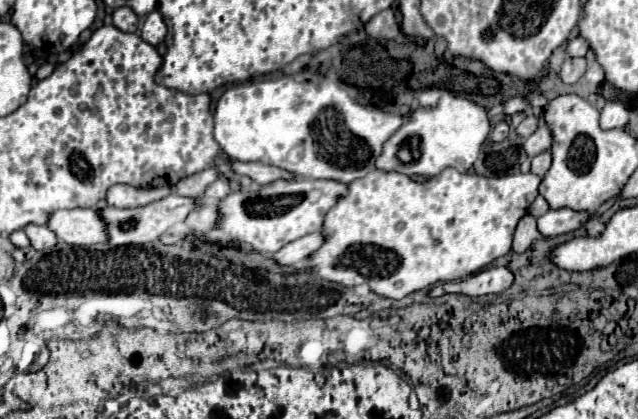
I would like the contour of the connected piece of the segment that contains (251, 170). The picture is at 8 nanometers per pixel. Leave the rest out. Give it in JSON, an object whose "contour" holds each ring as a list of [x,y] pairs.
{"contour":[[[231,160],[229,168],[233,170],[233,174],[237,174],[237,176],[249,176],[257,184],[271,184],[273,180],[279,180],[279,178],[293,178],[293,174],[289,174],[289,172],[285,172],[285,170],[277,168],[277,166],[261,164],[261,162]]]}

